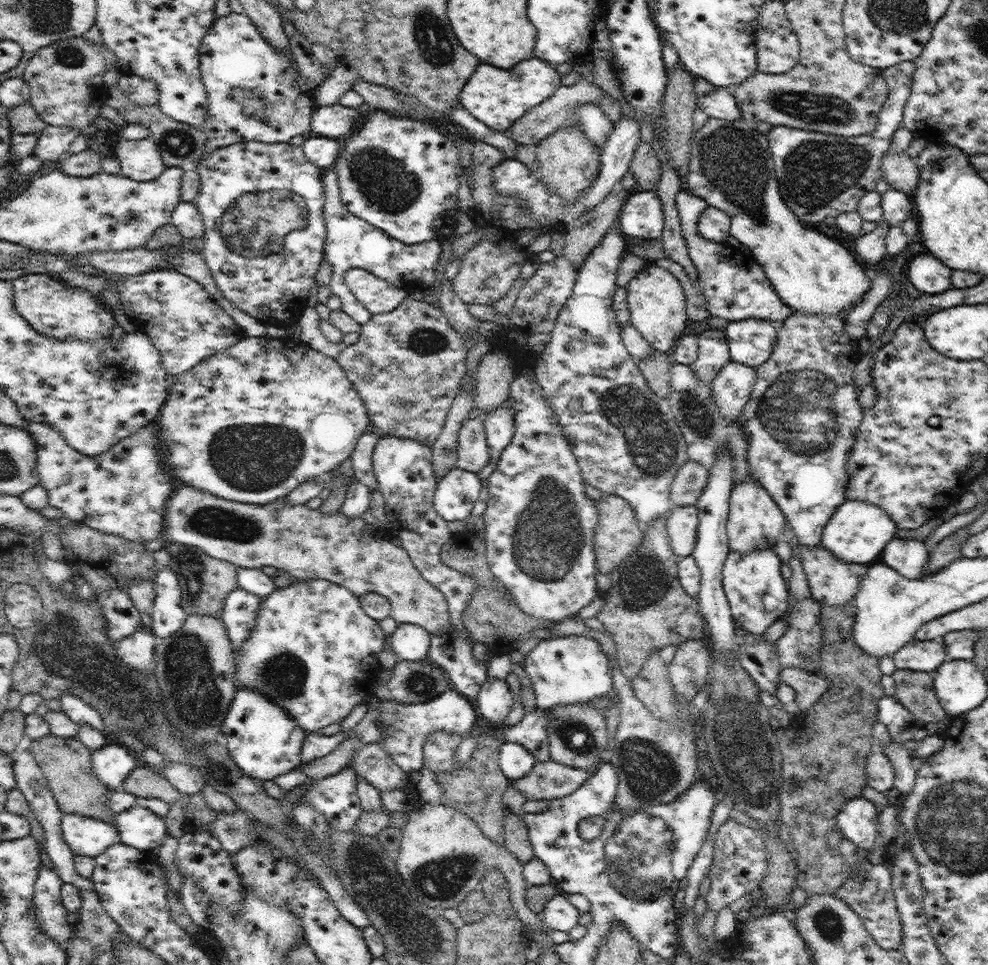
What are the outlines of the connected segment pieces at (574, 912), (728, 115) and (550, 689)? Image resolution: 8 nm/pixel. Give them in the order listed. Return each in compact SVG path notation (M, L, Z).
M558 894L546 903L541 918L552 930L570 932L578 924L579 910L568 898Z
M716 87L716 90L697 98L697 106L712 118L730 122L741 118L740 109L729 88Z
M566 635L540 640L522 663L532 681L536 709L550 711L554 706L582 704L604 697L613 688L606 656L600 643L592 637Z

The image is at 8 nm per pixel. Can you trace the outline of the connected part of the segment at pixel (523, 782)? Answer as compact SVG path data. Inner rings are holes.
M552 760L544 763L535 763L533 769L530 770L527 776L524 776L521 780L512 781L511 786L520 791L528 801L552 801L554 799L565 798L572 794L572 792L578 790L578 788L593 775L593 772L596 771L599 766L601 766L601 764L597 765L594 770L580 770L559 764Z

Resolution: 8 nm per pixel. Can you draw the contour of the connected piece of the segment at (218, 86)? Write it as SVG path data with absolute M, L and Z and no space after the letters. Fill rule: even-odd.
M231 12L228 16L217 17L209 32L206 32L200 52L200 74L208 97L208 118L202 128L208 136L204 153L200 155L200 161L206 160L206 156L223 146L236 143L245 143L249 140L261 143L288 143L294 136L311 135L312 111L316 111L319 105L312 94L308 95L298 80L298 70L290 54L282 54L255 29L255 24L246 14Z

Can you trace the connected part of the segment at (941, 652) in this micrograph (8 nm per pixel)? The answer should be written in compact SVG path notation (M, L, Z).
M940 638L932 640L914 640L905 644L893 656L897 669L912 669L932 673L948 660L944 641Z

